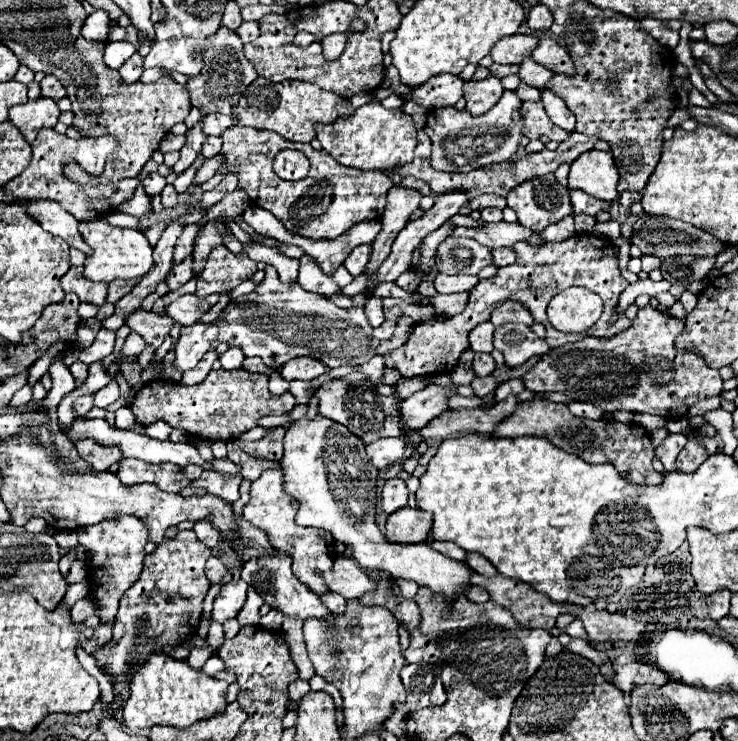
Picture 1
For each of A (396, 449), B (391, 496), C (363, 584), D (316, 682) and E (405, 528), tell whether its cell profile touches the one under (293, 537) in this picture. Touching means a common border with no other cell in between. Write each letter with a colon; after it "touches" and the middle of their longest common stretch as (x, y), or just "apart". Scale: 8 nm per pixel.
A: apart
B: apart
C: touches (324, 572)
D: apart
E: apart

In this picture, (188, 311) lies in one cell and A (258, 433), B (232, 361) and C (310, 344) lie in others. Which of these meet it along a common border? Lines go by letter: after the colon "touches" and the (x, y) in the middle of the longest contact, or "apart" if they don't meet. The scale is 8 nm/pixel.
A: apart
B: apart
C: touches (191, 324)

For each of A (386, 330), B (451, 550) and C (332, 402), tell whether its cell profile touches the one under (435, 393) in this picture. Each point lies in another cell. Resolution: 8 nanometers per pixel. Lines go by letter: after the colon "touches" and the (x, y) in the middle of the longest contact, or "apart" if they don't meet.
A: apart
B: apart
C: touches (399, 424)

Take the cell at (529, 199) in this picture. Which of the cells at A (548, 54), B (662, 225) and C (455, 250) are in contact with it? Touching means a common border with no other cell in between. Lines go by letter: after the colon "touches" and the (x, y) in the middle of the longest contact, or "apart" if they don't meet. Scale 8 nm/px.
A: apart
B: apart
C: apart

